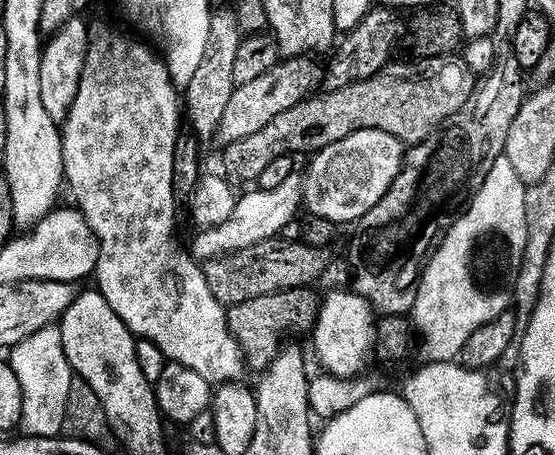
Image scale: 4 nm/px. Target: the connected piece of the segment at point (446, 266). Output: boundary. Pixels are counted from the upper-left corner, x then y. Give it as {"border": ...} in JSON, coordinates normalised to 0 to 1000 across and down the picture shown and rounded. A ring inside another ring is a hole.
{"border":[[[910,343],[894,352],[836,468],[809,499],[793,538],[773,560],[753,624],[742,708],[759,749],[760,743],[768,749],[768,778],[775,796],[818,796],[858,721],[872,721],[872,712],[894,703],[910,681],[926,673],[926,637],[933,629],[944,545],[951,545],[950,415],[948,402],[937,396],[937,387],[930,387],[923,352]]]}

